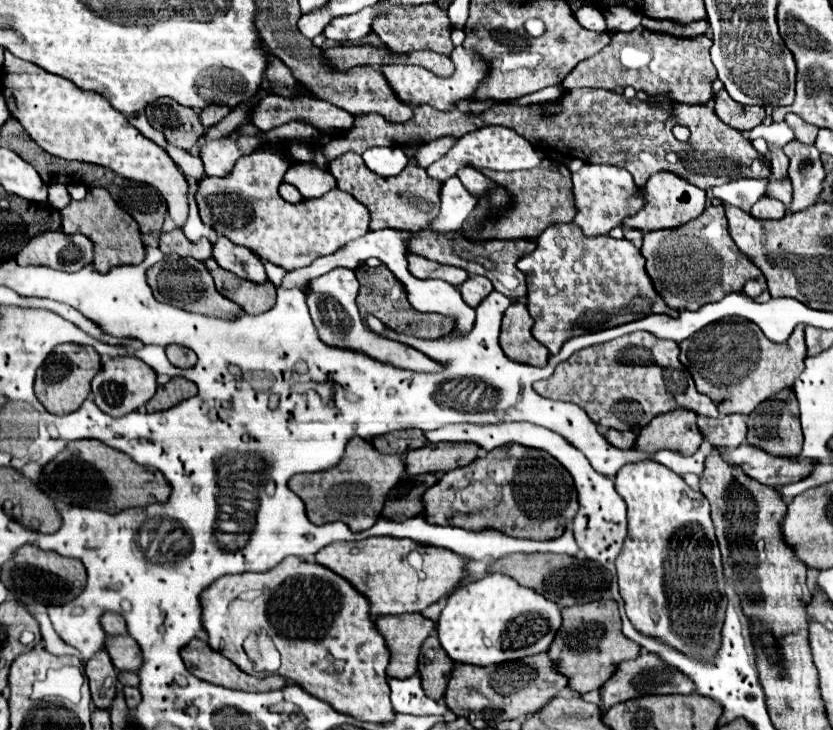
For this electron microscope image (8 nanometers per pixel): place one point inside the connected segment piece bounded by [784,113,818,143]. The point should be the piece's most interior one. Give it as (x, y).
(804, 132)

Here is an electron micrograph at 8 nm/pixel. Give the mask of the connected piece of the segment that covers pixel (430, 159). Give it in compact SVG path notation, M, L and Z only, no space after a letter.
M444 137L444 141L434 141L434 143L428 143L428 145L422 145L418 151L416 151L416 155L414 155L414 159L416 159L416 163L420 165L420 167L430 167L434 161L438 161L452 145L454 145L454 141L456 139L452 139L452 137Z

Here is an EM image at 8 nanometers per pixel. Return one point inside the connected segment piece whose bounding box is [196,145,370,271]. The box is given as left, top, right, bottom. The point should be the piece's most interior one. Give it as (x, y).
(246, 207)

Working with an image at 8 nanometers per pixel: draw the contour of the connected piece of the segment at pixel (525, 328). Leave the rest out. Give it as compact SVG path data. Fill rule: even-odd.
M510 303L502 319L500 347L514 361L544 367L550 353L542 343L532 337L532 325L534 319L530 317L528 307L524 303Z

